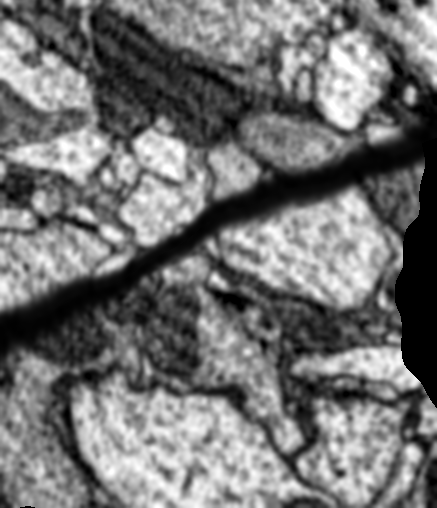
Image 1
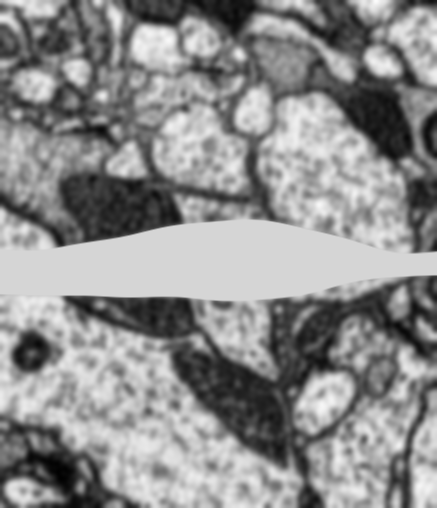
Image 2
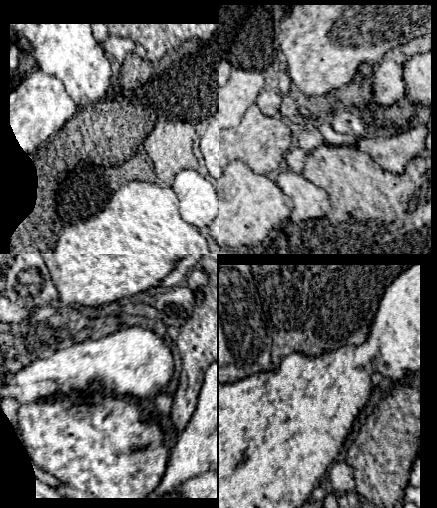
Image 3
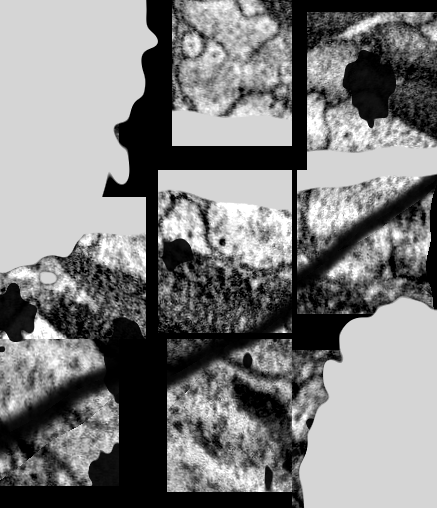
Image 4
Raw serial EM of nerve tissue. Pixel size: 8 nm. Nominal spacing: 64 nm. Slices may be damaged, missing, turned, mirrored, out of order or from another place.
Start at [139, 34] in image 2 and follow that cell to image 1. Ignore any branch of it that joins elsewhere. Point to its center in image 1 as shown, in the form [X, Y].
[167, 158]

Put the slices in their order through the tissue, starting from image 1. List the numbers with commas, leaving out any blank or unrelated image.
1, 3, 4, 2

